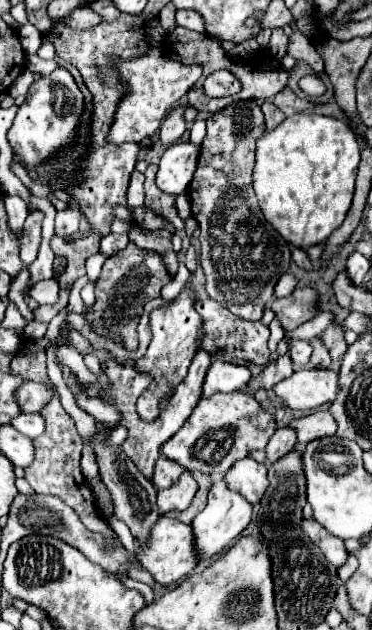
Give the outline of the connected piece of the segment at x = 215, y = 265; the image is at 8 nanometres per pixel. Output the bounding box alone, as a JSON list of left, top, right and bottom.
[188,101,290,321]

